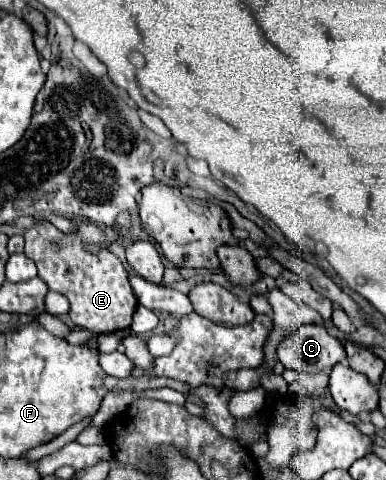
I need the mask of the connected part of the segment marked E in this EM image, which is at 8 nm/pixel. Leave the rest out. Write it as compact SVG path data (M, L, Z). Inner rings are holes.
M80 221L76 235L60 233L52 223L38 223L24 233L26 247L24 253L38 267L38 277L54 291L62 293L70 301L70 319L76 327L92 331L92 333L114 333L128 329L132 323L132 313L138 305L134 301L134 291L128 283L128 273L122 267L120 259L112 255L108 249L92 255L82 247L84 243L106 243L104 231L100 231L94 223Z

